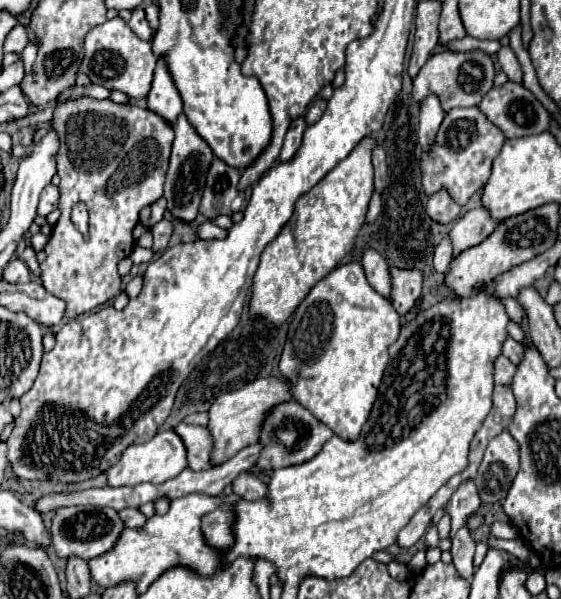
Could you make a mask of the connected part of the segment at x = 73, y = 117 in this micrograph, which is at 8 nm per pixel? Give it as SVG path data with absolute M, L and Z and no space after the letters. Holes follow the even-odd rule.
M79 97L57 103L53 111L53 129L59 135L57 151L57 173L61 177L61 219L51 231L51 239L45 245L47 259L41 263L41 281L45 289L67 303L67 317L75 319L77 315L89 313L91 309L107 303L109 299L121 293L121 277L117 273L117 263L133 251L131 231L139 223L139 211L147 205L153 205L163 197L165 173L169 167L173 127L161 115L141 109L133 103L119 105L111 99L93 99ZM77 203L85 203L89 211L89 231L83 235L73 227L71 211Z

